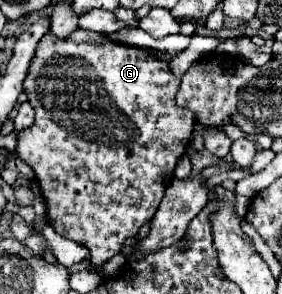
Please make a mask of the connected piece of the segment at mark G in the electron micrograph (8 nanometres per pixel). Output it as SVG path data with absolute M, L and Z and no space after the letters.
M78 27L70 37L66 39L58 39L52 31L48 31L38 47L36 47L36 55L30 63L28 75L24 79L24 93L28 95L28 103L34 107L36 117L34 117L34 125L28 129L18 131L18 145L16 145L16 155L20 159L24 159L36 173L36 181L40 183L42 189L42 197L46 199L46 207L48 207L48 221L54 225L56 233L60 233L66 239L72 239L80 245L84 245L90 251L90 261L100 267L104 261L108 261L110 257L114 257L116 253L122 251L124 243L128 239L134 239L136 233L140 231L140 227L150 221L162 201L164 189L172 183L174 179L174 167L176 161L186 153L186 147L190 143L190 137L194 133L194 125L196 125L196 115L190 109L178 107L174 103L174 95L180 87L180 77L172 73L170 65L166 61L156 59L154 55L150 55L148 51L142 51L138 47L130 47L130 45L122 45L122 43L114 43L110 41L106 35L96 33L96 31L88 31Z

